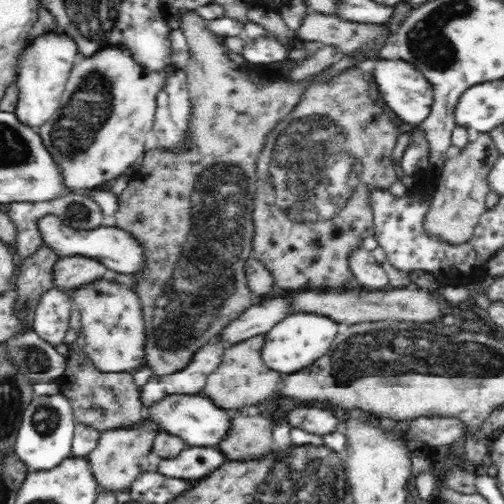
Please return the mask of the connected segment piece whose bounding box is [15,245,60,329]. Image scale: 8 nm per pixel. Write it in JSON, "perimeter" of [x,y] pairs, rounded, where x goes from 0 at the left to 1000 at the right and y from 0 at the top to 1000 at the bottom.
{"perimeter":[[[87,486],[67,508],[56,508],[36,520],[40,542],[32,552],[32,627],[54,643],[56,653],[63,653],[79,589],[93,575],[109,571],[105,536],[115,514],[119,508]]]}

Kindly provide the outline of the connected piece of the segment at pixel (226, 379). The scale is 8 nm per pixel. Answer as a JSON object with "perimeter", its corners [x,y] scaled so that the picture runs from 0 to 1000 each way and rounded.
{"perimeter":[[[508,667],[508,671],[492,671],[492,675],[444,690],[440,718],[421,742],[415,742],[417,750],[411,750],[401,774],[405,786],[421,792],[425,802],[437,810],[470,813],[480,806],[512,804],[512,798],[520,802],[532,786],[550,778],[556,742],[528,738],[528,722],[520,722],[520,706],[516,706],[520,675],[524,675],[524,667]]]}

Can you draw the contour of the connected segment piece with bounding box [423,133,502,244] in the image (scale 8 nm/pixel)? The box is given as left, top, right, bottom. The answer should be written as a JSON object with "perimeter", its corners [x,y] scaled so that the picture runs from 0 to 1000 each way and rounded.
{"perimeter":[[[954,264],[944,278],[929,280],[921,294],[901,298],[901,310],[885,317],[867,353],[857,409],[851,409],[839,440],[847,464],[891,484],[921,484],[937,472],[966,415],[964,385],[974,377],[966,353],[994,308],[970,264]]]}

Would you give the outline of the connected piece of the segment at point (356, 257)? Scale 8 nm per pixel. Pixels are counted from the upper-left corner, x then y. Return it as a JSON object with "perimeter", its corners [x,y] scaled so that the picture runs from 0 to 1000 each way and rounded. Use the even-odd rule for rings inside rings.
{"perimeter":[[[718,488],[694,504],[692,534],[722,573],[774,571],[770,546],[756,530],[754,510],[738,508],[738,502]]]}

